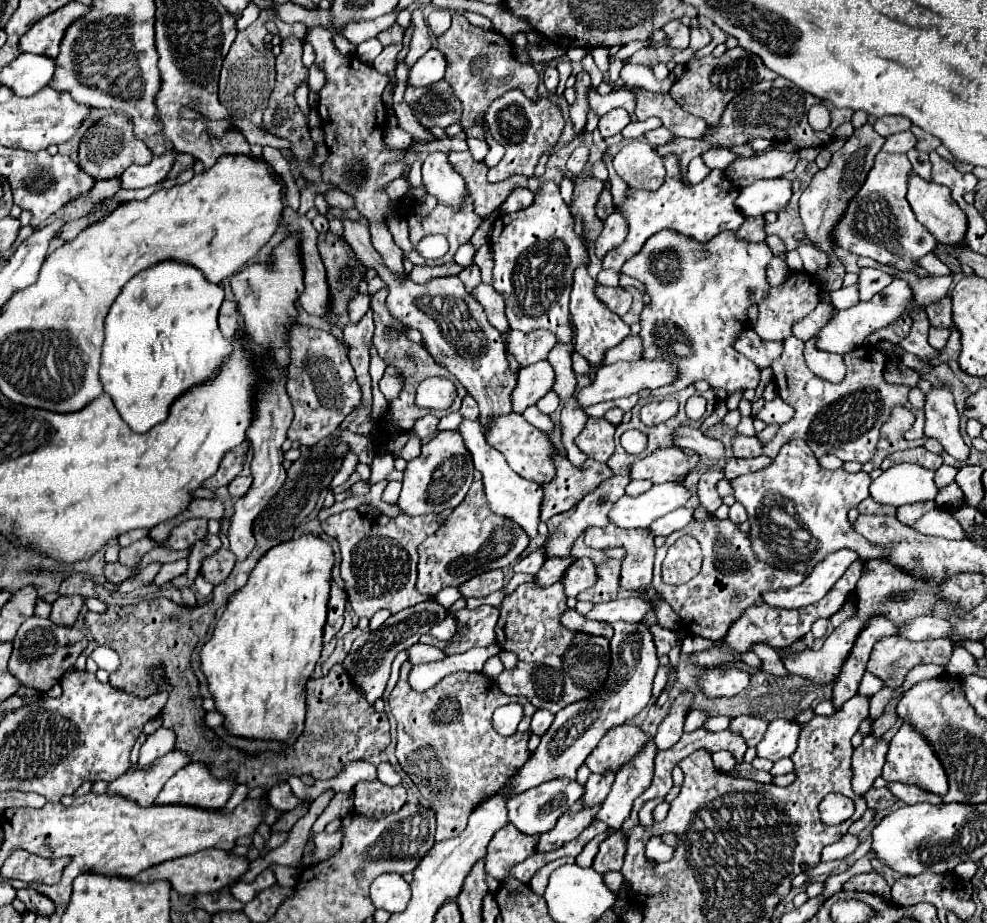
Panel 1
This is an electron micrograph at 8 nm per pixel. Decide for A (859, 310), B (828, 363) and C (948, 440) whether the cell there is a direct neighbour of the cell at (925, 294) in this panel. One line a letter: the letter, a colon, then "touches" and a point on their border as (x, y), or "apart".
A: touches (911, 289)
B: apart
C: apart

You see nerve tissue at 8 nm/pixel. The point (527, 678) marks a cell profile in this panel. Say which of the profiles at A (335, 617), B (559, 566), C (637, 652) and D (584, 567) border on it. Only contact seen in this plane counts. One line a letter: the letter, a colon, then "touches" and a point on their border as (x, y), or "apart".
A: apart
B: touches (546, 585)
C: touches (599, 689)
D: touches (564, 588)

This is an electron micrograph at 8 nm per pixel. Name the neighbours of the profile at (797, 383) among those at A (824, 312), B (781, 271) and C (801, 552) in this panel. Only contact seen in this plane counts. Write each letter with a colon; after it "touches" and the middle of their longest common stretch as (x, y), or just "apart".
A: touches (798, 338)
B: apart
C: touches (797, 438)

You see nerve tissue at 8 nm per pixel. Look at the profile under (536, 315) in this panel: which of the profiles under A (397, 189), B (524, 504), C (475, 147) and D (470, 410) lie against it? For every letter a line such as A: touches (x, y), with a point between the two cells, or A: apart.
A: apart
B: apart
C: apart
D: apart

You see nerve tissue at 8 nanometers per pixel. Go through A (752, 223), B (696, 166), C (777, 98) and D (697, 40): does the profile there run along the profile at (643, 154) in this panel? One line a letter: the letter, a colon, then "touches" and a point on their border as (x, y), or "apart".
A: apart
B: apart
C: touches (657, 153)
D: apart

